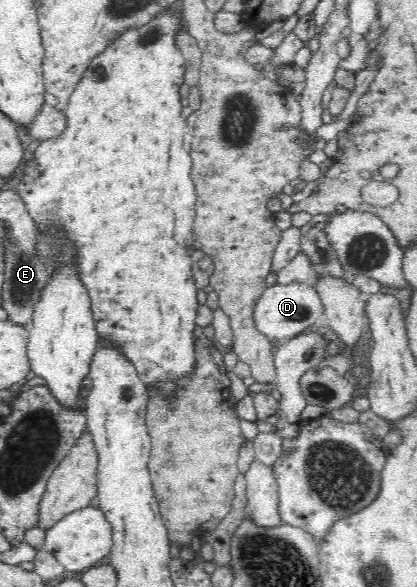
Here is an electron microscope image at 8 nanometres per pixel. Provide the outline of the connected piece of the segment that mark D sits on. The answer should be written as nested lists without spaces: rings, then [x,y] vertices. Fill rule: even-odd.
[[[292,281],[285,285],[274,284],[262,290],[255,305],[253,317],[257,330],[267,339],[288,341],[295,338],[309,324],[323,320],[324,305],[313,284]]]

